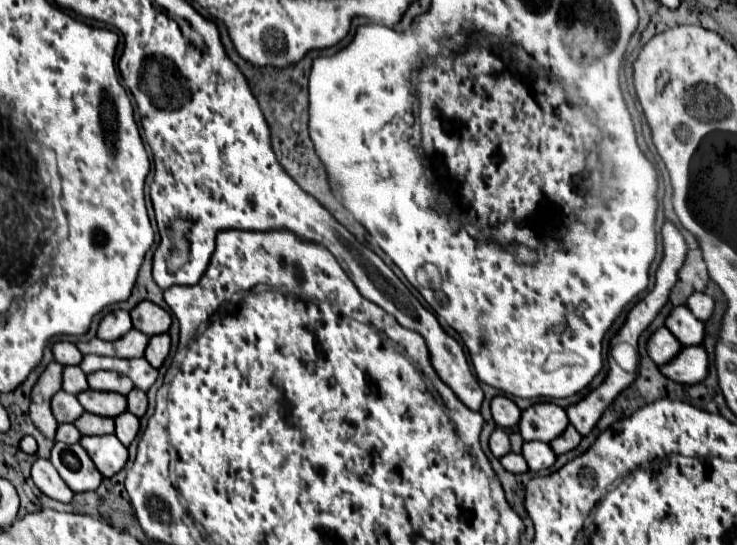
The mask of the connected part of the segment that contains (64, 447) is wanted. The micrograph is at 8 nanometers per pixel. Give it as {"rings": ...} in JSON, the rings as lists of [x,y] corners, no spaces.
{"rings":[[[55,443],[51,449],[51,463],[73,493],[93,491],[103,479],[95,463],[79,443]]]}

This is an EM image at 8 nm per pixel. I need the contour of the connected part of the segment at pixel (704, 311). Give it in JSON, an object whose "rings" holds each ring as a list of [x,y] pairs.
{"rings":[[[697,293],[697,295],[691,295],[687,299],[687,307],[689,307],[689,311],[693,311],[693,315],[699,321],[707,321],[711,317],[711,313],[713,313],[713,299],[709,295]]]}

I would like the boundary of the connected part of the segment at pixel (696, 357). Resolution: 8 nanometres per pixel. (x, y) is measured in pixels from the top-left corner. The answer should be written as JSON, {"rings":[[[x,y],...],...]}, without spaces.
{"rings":[[[701,345],[697,347],[685,347],[677,353],[677,357],[665,365],[659,367],[661,375],[675,383],[683,385],[695,385],[701,383],[707,377],[707,365],[709,357]]]}

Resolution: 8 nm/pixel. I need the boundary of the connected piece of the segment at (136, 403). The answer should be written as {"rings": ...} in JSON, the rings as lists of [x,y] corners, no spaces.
{"rings":[[[133,389],[129,395],[127,395],[127,411],[133,413],[135,417],[143,417],[145,411],[147,411],[147,395],[141,391],[141,389]]]}

